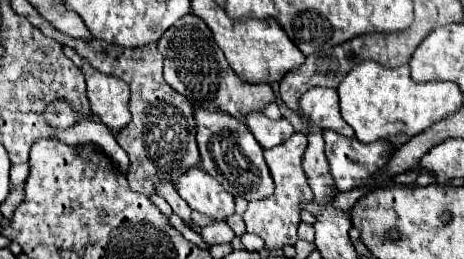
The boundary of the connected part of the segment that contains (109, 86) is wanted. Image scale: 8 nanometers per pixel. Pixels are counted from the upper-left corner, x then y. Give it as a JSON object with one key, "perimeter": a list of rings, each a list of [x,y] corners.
{"perimeter":[[[64,47],[64,55],[84,73],[92,115],[100,119],[112,133],[118,133],[130,123],[130,87],[122,79],[98,73],[72,47]]]}

